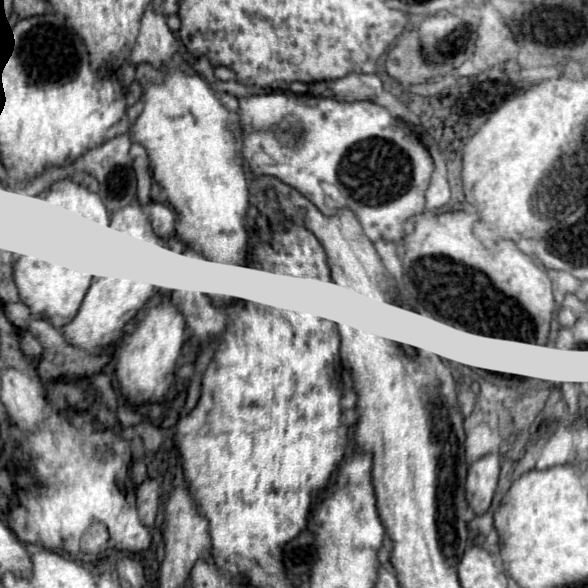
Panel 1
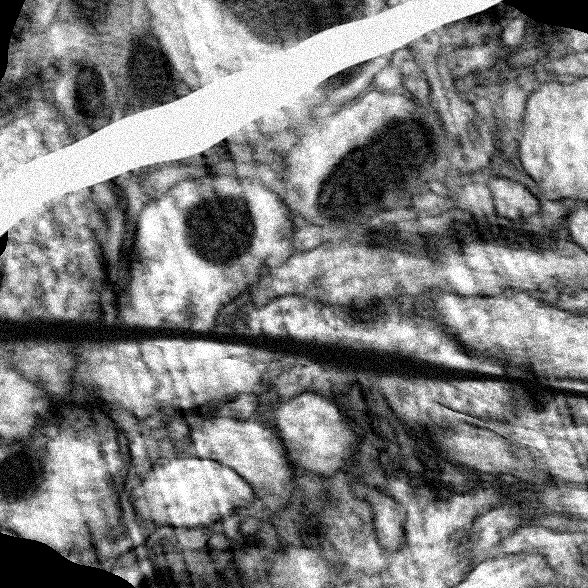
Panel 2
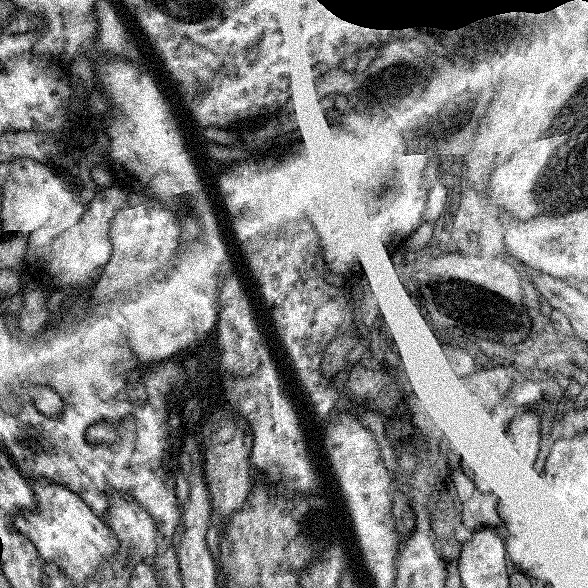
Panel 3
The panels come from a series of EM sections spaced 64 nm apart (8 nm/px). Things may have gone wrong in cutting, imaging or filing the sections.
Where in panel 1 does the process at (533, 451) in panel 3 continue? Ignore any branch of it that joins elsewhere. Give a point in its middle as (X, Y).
(480, 489)

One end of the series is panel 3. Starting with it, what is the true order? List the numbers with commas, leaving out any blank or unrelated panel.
3, 2, 1

